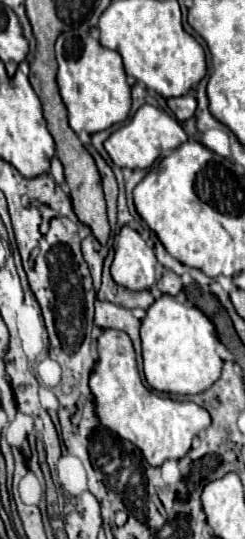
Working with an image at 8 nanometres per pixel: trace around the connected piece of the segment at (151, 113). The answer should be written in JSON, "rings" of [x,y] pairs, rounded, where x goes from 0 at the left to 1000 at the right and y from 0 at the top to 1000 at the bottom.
{"rings":[[[584,195],[494,239],[453,247],[453,254],[429,262],[429,276],[453,288],[461,302],[478,310],[527,310],[527,314],[600,314],[616,310],[657,288],[690,288],[714,280],[739,265],[763,262],[763,247],[747,243],[739,228],[673,210],[649,199]]]}

